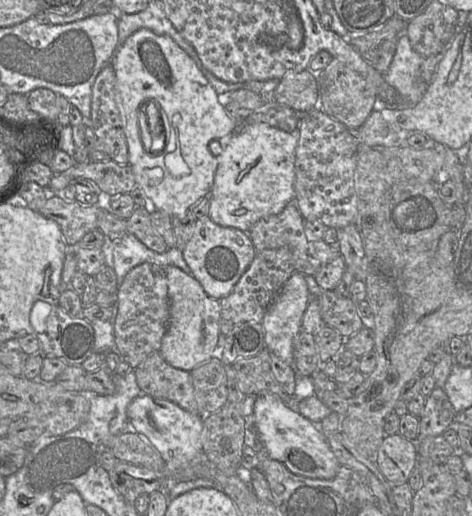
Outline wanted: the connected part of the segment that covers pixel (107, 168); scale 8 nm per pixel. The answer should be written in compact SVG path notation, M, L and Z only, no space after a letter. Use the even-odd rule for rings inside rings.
M109 158L103 162L76 163L67 171L54 174L46 188L49 193L57 194L76 179L90 180L112 197L131 193L136 186L132 168L128 164L117 164Z

